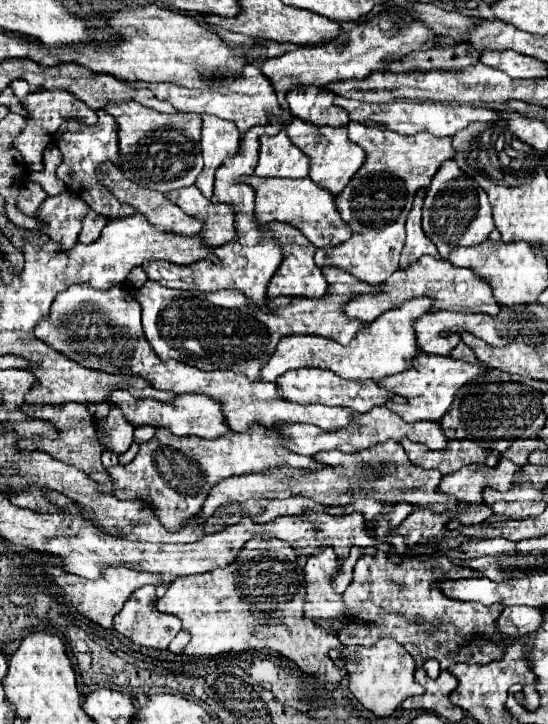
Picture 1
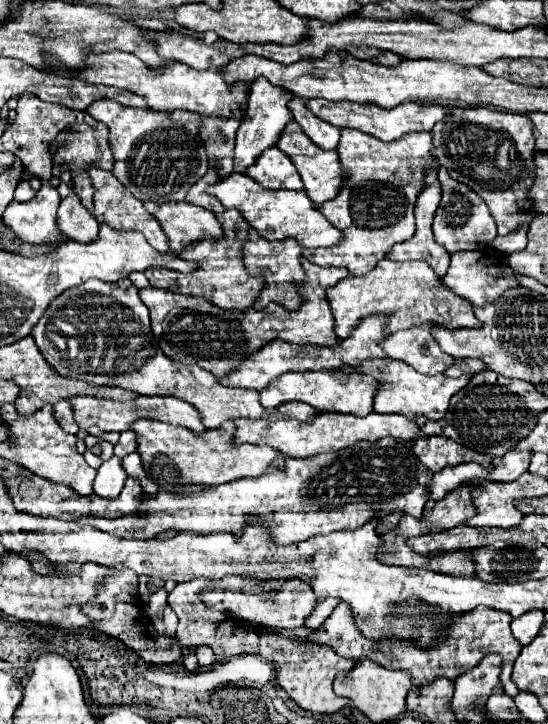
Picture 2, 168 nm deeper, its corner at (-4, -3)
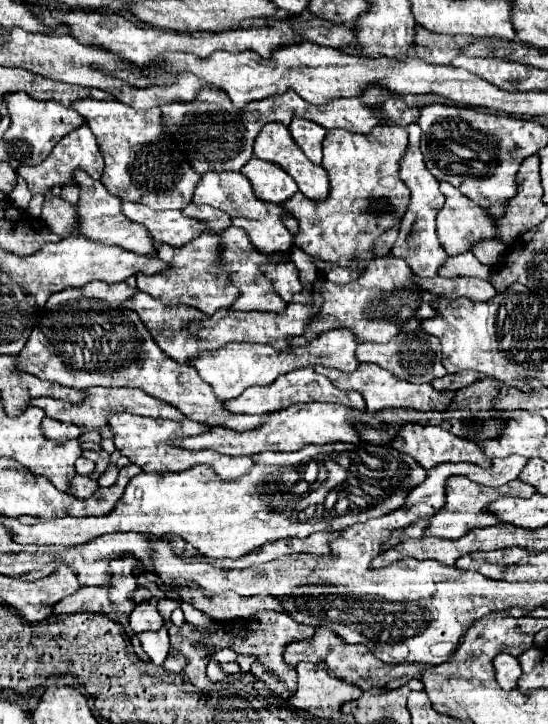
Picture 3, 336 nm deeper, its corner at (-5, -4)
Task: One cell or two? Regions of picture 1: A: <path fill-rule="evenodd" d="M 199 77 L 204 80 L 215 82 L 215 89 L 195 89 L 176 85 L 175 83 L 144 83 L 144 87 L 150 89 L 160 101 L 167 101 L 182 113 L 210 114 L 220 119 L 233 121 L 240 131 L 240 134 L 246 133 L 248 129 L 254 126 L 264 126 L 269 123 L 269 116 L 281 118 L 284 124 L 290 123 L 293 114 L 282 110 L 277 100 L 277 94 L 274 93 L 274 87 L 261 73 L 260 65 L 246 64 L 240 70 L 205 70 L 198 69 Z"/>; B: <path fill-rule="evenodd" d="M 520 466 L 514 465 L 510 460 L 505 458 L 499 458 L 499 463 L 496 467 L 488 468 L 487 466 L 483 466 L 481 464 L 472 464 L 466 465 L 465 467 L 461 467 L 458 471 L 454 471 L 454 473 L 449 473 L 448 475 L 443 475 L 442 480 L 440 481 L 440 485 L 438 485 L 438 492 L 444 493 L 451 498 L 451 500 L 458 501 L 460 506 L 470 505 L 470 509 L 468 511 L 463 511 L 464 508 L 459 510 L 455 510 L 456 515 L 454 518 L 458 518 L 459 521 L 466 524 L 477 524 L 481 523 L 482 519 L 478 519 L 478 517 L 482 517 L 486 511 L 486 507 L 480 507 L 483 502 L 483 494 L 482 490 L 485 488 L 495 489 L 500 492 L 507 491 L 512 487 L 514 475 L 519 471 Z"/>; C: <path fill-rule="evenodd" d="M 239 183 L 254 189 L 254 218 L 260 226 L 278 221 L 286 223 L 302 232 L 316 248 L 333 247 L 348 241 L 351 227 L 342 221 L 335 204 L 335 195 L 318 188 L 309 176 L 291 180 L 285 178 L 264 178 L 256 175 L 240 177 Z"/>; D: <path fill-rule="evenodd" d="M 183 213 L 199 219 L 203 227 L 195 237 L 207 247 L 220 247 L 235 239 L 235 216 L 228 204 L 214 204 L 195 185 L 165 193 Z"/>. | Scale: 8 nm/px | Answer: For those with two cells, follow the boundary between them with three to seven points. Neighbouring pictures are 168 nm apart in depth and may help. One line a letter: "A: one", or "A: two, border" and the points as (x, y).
A: one
B: one
C: one
D: one

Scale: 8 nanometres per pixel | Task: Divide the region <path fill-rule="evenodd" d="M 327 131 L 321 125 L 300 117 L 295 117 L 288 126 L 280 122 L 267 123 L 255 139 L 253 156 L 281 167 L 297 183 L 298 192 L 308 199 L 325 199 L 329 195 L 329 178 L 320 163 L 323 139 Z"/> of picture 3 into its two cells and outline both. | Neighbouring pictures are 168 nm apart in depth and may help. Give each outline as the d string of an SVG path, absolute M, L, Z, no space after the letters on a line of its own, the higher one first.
M300 117L291 120L288 129L305 157L314 165L320 165L323 139L328 130L321 125L316 125L313 121L307 121Z
M272 122L263 126L263 129L259 131L258 137L255 139L253 156L263 161L270 161L274 165L281 167L297 183L298 192L303 193L308 199L322 200L329 195L327 172L321 167L321 164L314 165L305 157L303 151L291 137L288 126L283 125L283 123Z

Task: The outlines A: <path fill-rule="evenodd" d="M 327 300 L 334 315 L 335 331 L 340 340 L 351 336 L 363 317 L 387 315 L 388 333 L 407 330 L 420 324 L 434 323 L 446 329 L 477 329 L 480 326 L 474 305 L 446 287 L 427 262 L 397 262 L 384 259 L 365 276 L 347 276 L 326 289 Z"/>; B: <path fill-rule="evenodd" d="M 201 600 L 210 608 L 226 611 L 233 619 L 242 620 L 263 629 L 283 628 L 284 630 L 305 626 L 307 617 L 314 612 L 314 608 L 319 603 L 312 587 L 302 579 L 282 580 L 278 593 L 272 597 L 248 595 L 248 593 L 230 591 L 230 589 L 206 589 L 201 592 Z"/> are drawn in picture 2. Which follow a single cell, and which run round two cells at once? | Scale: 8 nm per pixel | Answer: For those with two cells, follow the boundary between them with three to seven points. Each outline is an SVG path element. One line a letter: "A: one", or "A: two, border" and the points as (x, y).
A: one
B: one

